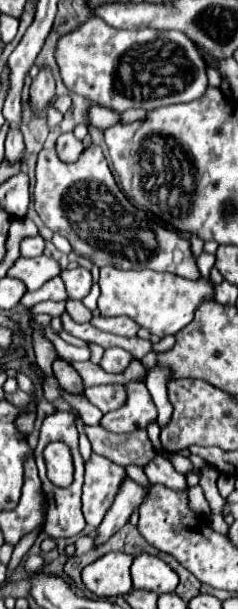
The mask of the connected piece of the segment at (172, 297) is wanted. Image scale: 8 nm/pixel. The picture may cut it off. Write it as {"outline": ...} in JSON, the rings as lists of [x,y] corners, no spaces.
{"outline":[[[103,267],[99,287],[99,311],[103,317],[127,315],[135,319],[139,327],[145,327],[151,335],[157,335],[161,339],[175,335],[177,331],[187,327],[195,315],[195,309],[203,301],[215,299],[215,283],[207,277],[187,281],[177,275],[157,271],[121,271],[115,267]]]}

